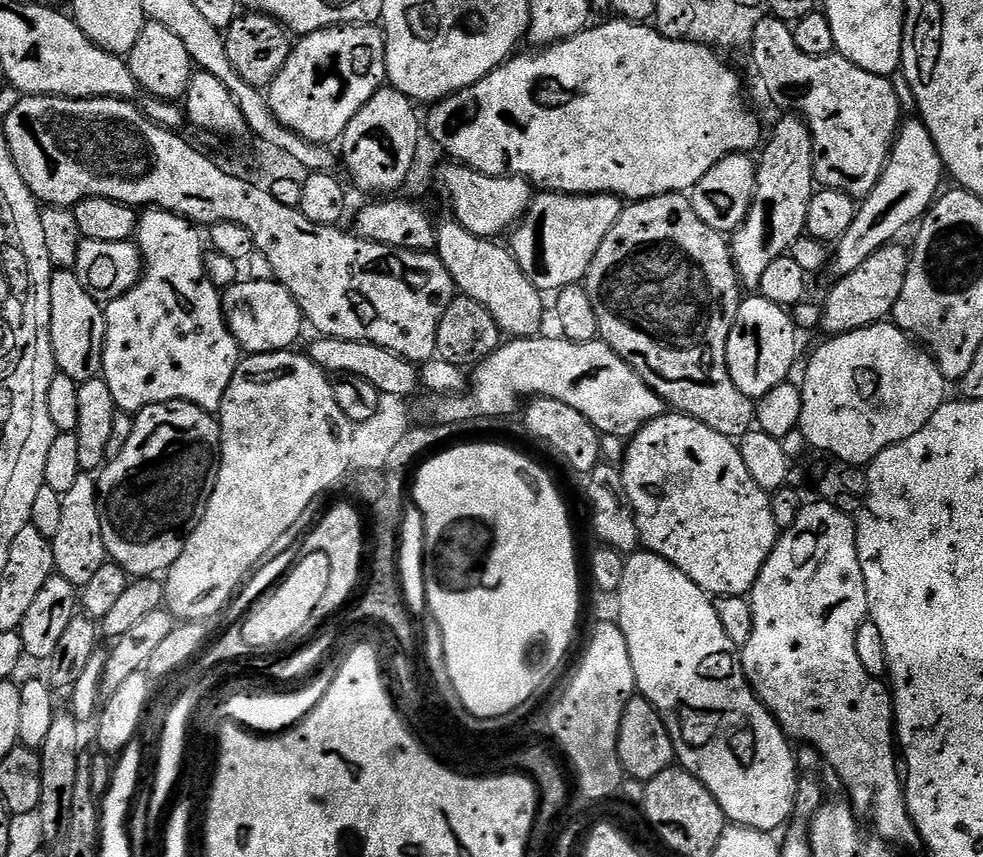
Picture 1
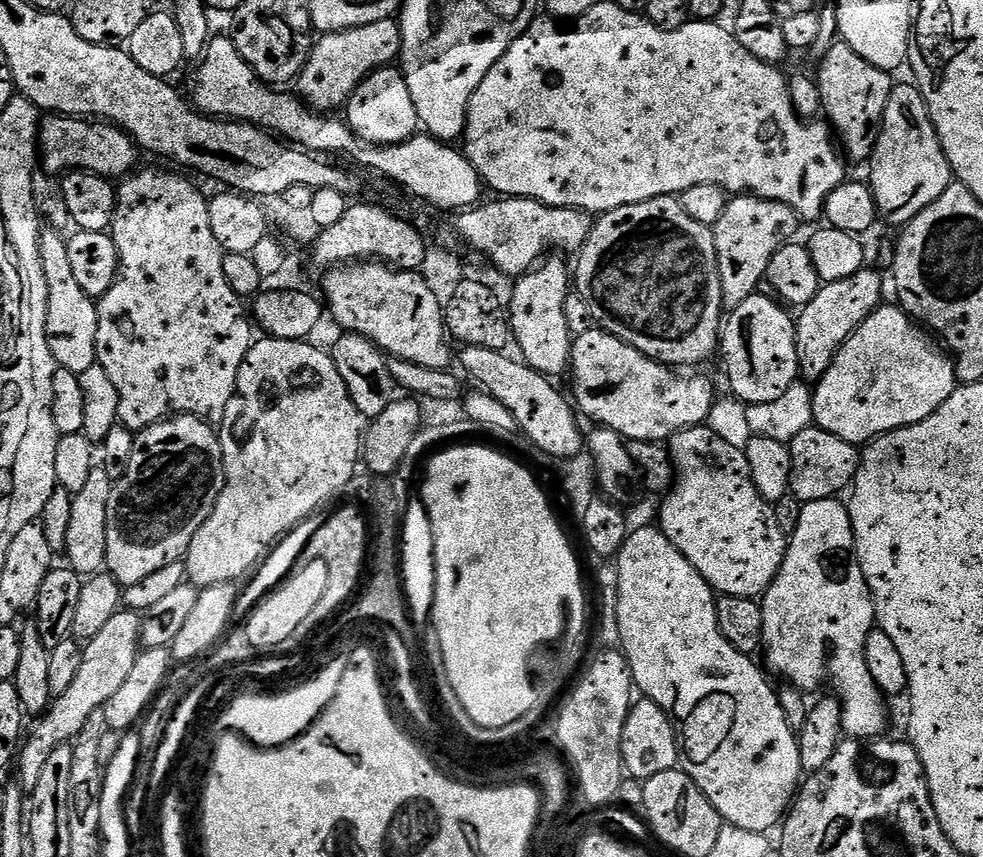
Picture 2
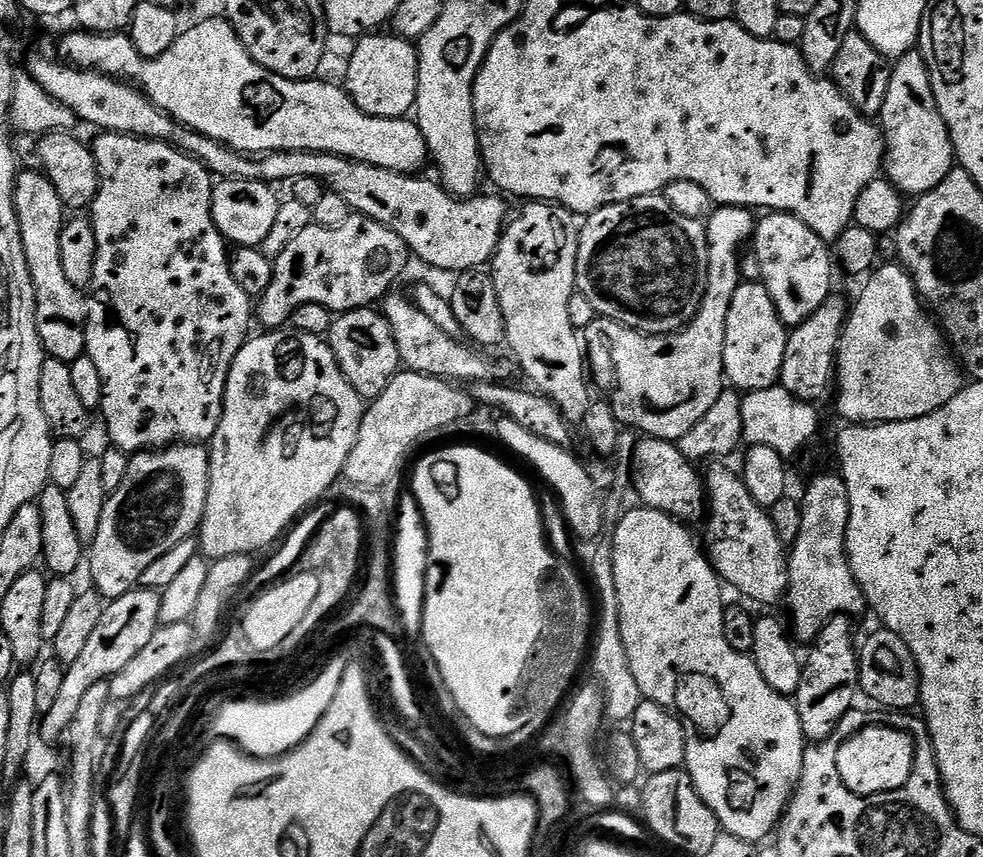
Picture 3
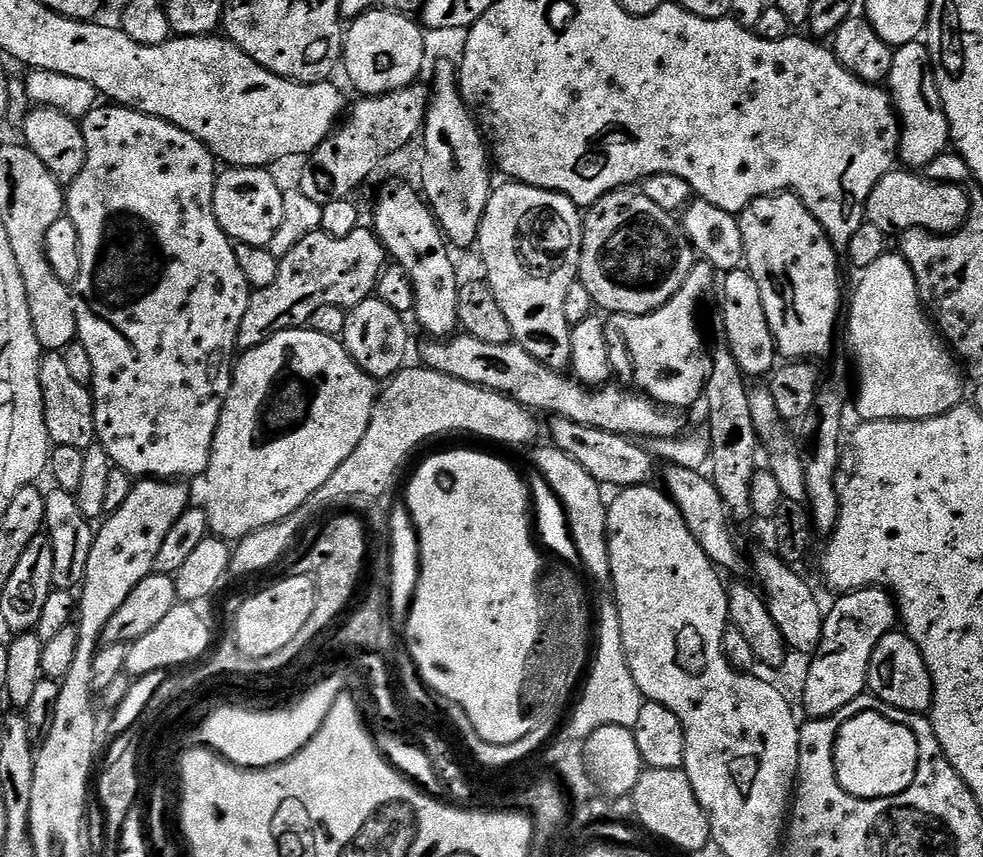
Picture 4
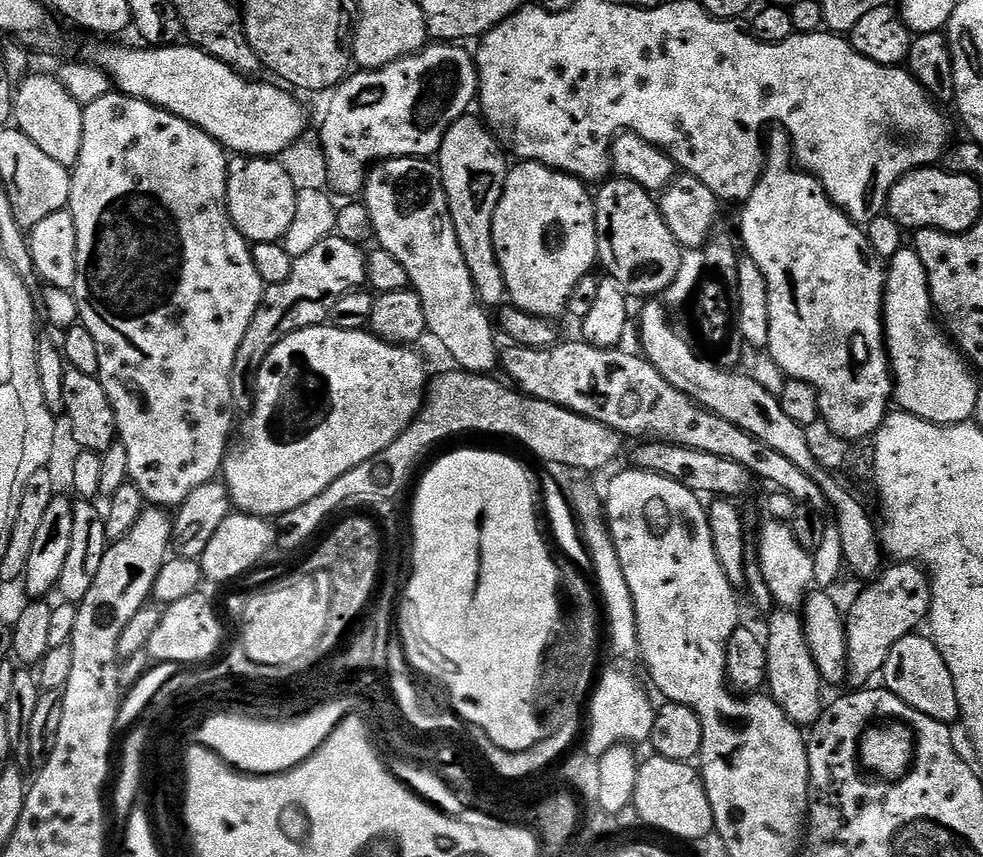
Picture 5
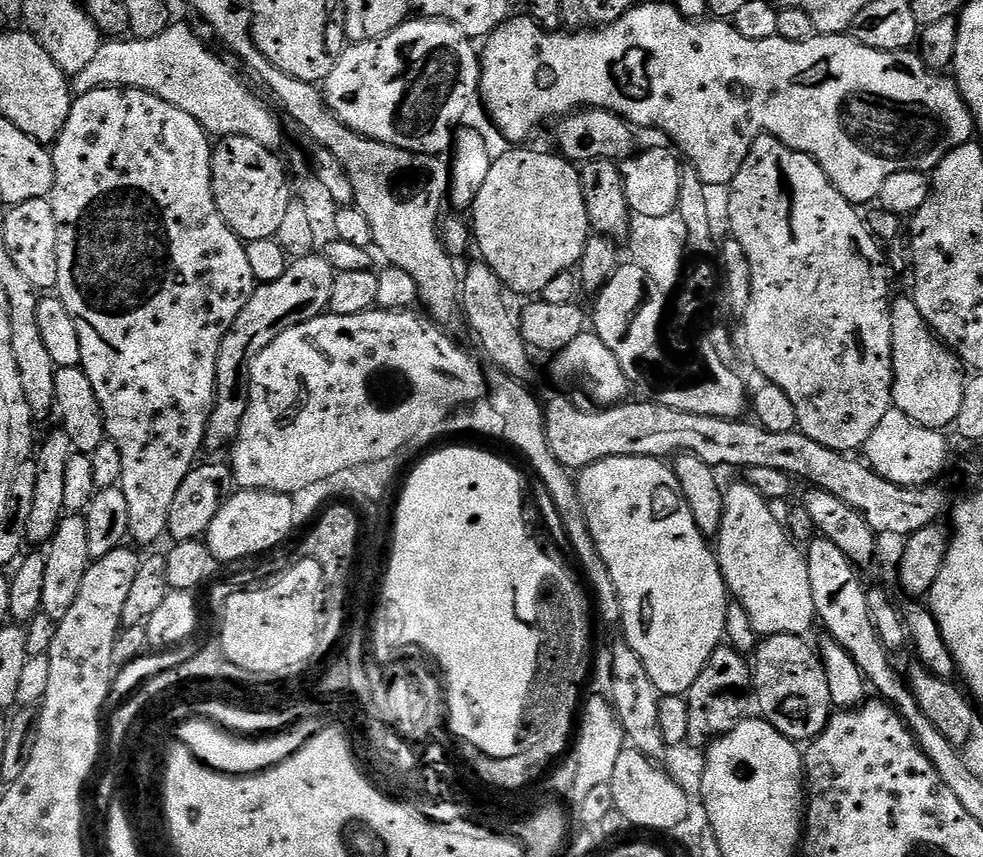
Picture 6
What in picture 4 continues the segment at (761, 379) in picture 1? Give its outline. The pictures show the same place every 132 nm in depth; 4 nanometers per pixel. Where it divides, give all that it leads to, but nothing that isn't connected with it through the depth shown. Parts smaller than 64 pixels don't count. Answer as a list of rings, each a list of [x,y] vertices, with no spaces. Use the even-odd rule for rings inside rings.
[[[741,266],[739,268],[734,269],[732,272],[725,272],[722,276],[722,284],[724,280],[724,336],[723,339],[726,341],[728,349],[731,350],[734,354],[734,359],[738,362],[738,366],[741,367],[742,372],[745,377],[752,378],[752,376],[764,376],[767,377],[769,373],[773,371],[777,367],[778,364],[778,353],[776,350],[776,339],[774,338],[774,334],[770,330],[770,322],[766,318],[766,310],[762,306],[762,290],[758,290],[758,282],[754,282],[754,278],[752,277],[752,273],[748,271],[747,267]]]

